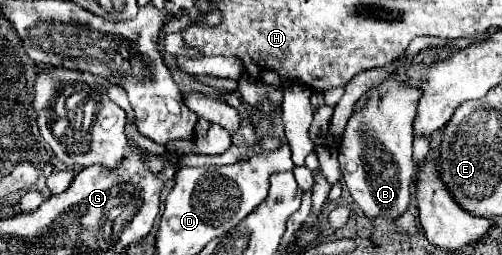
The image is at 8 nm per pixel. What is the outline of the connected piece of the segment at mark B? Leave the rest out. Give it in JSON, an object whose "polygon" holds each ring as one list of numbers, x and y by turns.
{"polygon":[[405,65,397,67,395,75,379,87,373,87,371,103,363,111,349,117,341,145,341,173,353,201,363,209,365,217,401,217,411,207,411,185,415,175,413,163,413,117,417,111,417,89,397,85,405,77]]}

